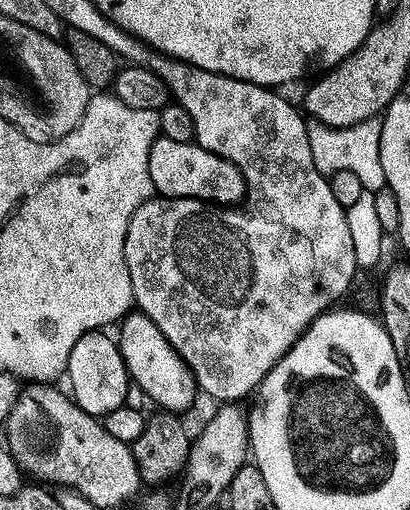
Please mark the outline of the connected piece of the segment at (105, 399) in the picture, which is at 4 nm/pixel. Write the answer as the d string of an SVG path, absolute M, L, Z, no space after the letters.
M95 331L80 335L80 339L76 339L76 347L72 347L72 355L68 355L64 374L65 380L70 380L69 392L75 403L85 413L99 419L127 404L129 397L126 396L132 390L130 372L126 370L117 340L108 334L106 331Z

